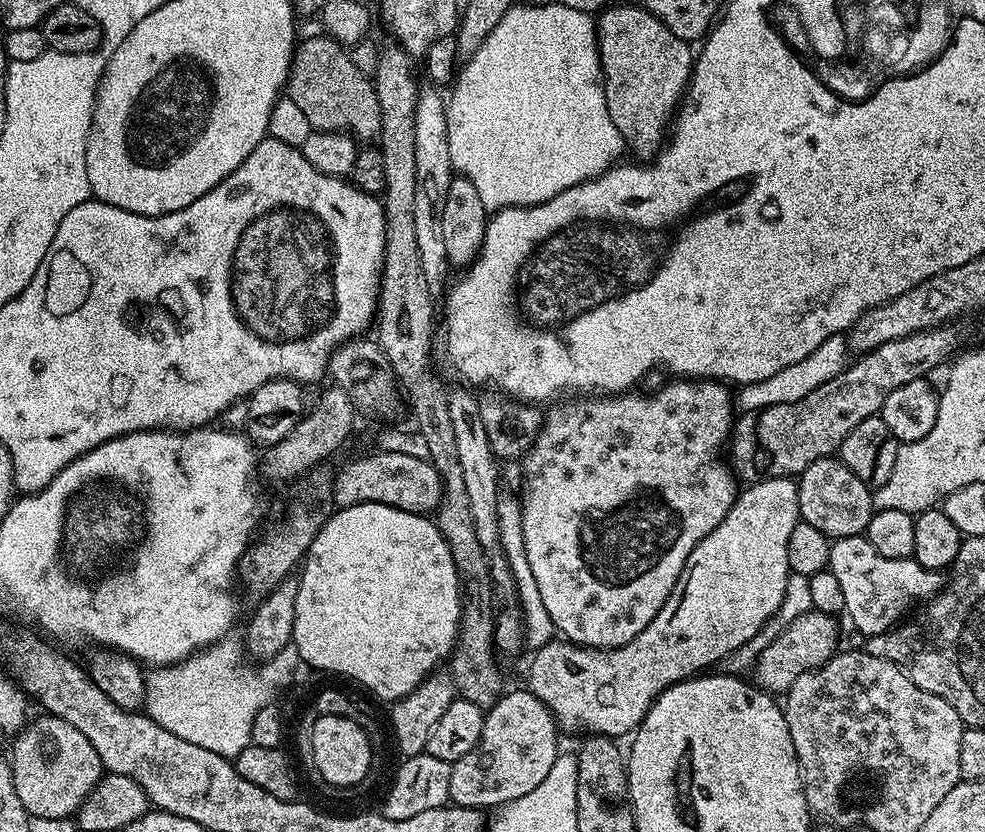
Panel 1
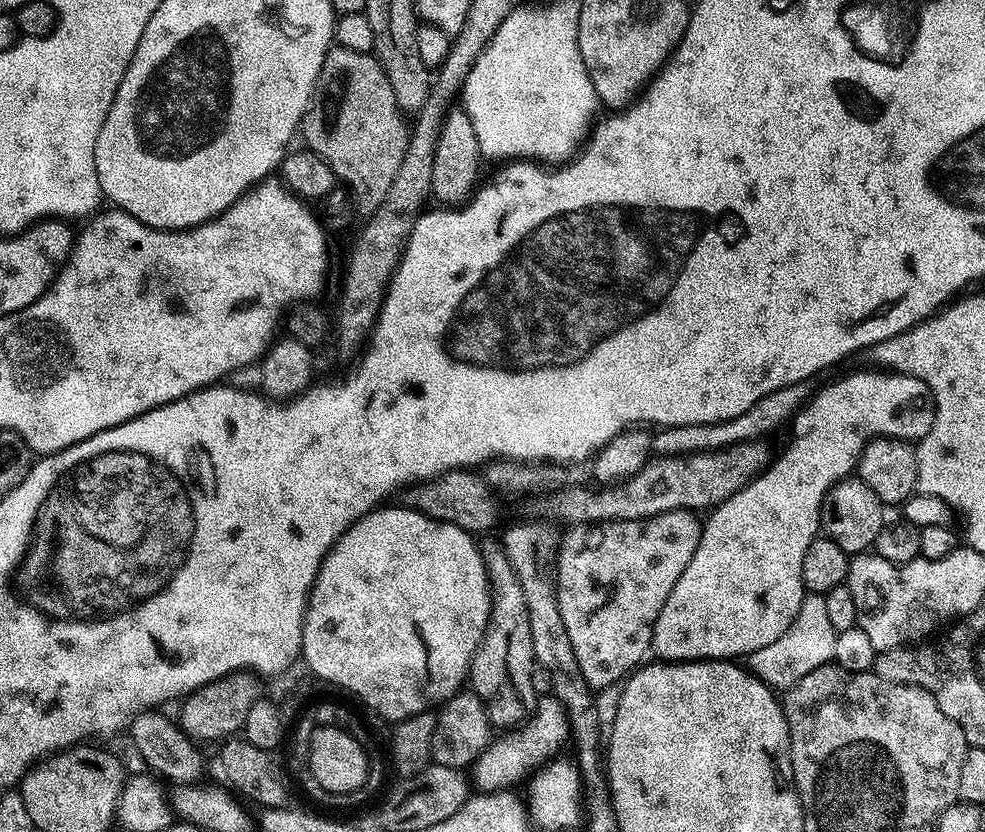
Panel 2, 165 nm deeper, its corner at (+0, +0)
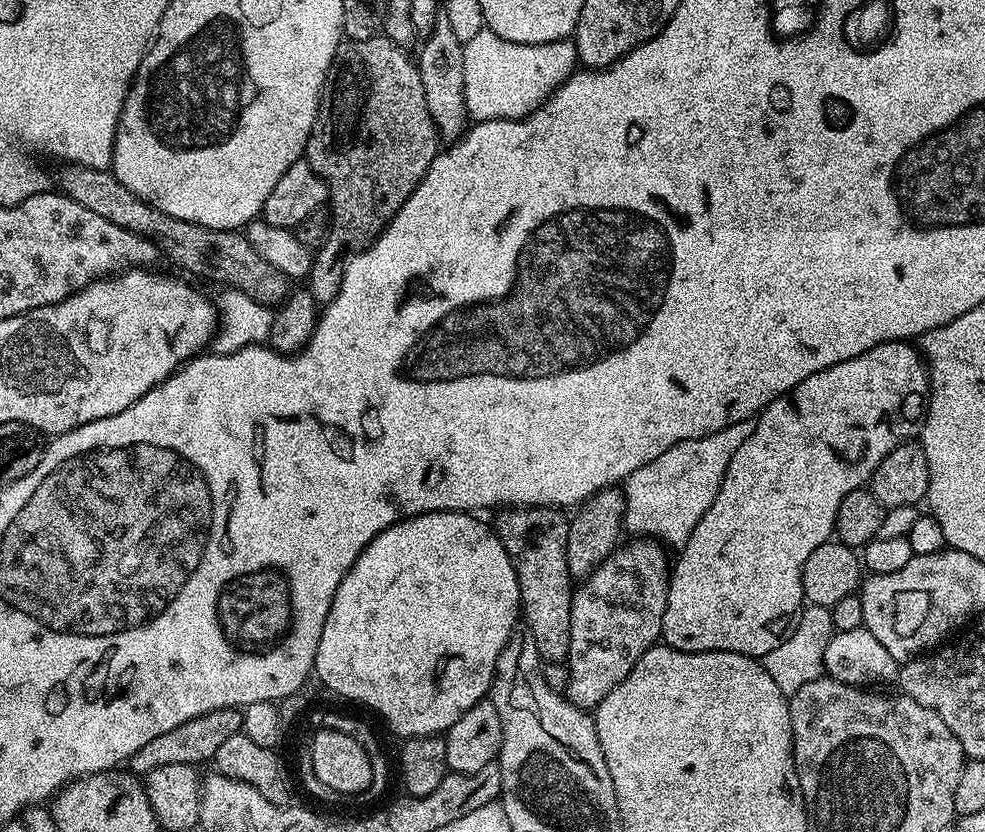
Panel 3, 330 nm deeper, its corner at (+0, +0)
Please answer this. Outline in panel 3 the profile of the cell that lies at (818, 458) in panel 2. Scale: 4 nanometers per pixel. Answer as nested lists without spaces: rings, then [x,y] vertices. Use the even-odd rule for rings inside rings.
[[[891,340],[885,344],[866,350],[858,358],[850,358],[846,362],[838,362],[826,370],[818,370],[818,374],[810,374],[798,386],[785,396],[768,403],[768,407],[753,423],[750,438],[738,446],[734,458],[730,458],[730,466],[726,466],[726,474],[720,483],[720,492],[714,498],[710,510],[702,514],[698,526],[690,534],[690,538],[679,549],[680,557],[675,557],[674,567],[668,582],[668,601],[662,618],[662,640],[669,648],[677,648],[683,652],[737,652],[743,656],[762,658],[774,650],[792,631],[805,603],[802,590],[802,570],[806,566],[806,558],[818,550],[818,546],[829,543],[836,527],[838,506],[842,506],[842,498],[855,488],[865,487],[871,481],[874,470],[890,450],[899,444],[911,441],[914,434],[919,433],[924,417],[928,414],[928,370],[926,361],[917,345],[907,340]]]

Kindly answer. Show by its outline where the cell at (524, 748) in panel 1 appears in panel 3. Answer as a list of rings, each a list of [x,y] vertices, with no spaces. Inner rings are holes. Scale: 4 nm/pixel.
[[[632,538],[629,544],[623,544],[621,543],[615,547],[598,567],[593,569],[584,579],[581,579],[578,587],[572,594],[572,605],[570,606],[570,650],[566,657],[566,683],[563,685],[562,692],[575,708],[583,708],[585,710],[597,708],[606,698],[606,694],[610,694],[610,690],[614,690],[614,686],[618,686],[622,682],[622,678],[626,678],[626,674],[630,674],[630,670],[634,670],[638,658],[642,658],[642,654],[646,654],[646,650],[653,647],[662,636],[662,618],[664,617],[666,602],[668,601],[670,556],[668,560],[667,554],[664,553],[667,552],[665,545],[651,538]]]

